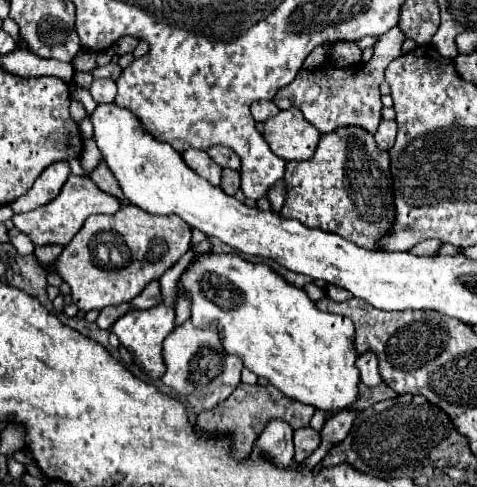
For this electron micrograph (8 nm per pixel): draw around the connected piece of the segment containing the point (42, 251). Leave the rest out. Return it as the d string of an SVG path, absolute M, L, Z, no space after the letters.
M45 244L45 246L35 246L35 256L41 260L41 262L53 262L59 252L63 250L63 246L55 246L55 244Z

